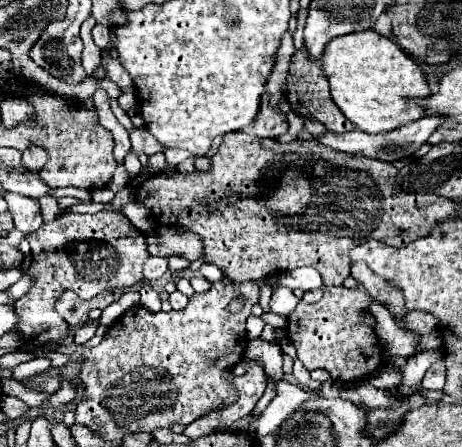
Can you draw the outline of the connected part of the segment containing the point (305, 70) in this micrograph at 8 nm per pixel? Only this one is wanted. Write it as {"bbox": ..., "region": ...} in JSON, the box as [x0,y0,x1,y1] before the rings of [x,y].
{"bbox":[287,47,353,133],"region":[[[305,47],[297,49],[291,57],[289,75],[287,75],[287,103],[291,105],[291,109],[295,113],[321,121],[329,131],[339,133],[339,131],[351,131],[353,129],[353,123],[349,123],[345,119],[345,115],[339,111],[339,107],[331,99],[331,91],[329,91],[329,83],[327,83],[321,59],[315,59],[315,61],[309,59],[309,51]]]}

